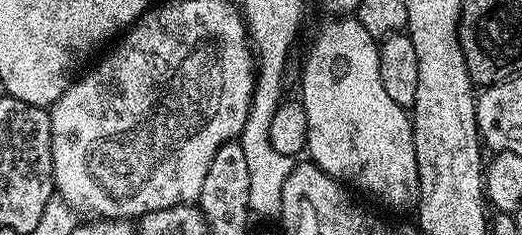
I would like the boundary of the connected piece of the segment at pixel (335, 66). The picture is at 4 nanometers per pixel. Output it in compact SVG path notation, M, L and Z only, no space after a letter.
M332 18L329 24L320 28L316 41L308 48L308 57L304 60L304 73L300 76L299 99L304 101L306 106L306 122L308 123L308 147L306 149L311 163L317 164L326 174L330 174L345 186L351 186L357 193L369 192L376 200L389 204L392 208L404 208L407 204L415 205L420 198L420 179L418 178L418 158L414 150L414 134L412 133L412 122L409 113L382 86L382 74L378 74L378 58L380 57L380 46L377 37L372 36L356 18Z

